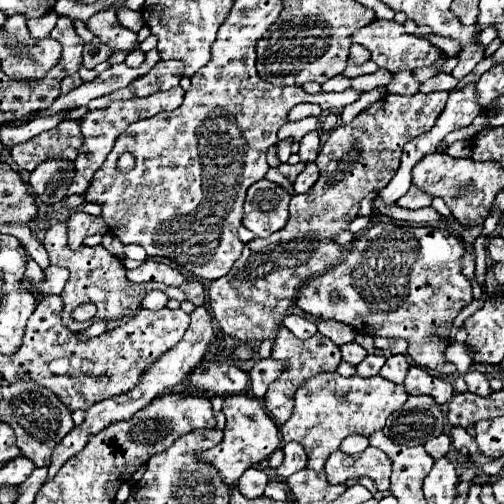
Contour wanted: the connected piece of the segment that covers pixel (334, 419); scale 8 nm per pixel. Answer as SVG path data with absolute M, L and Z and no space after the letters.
M324 372L308 380L302 388L296 390L294 412L290 420L282 426L284 442L300 442L308 452L308 468L320 472L326 464L326 458L338 450L340 442L350 434L370 436L376 430L382 430L386 418L396 412L408 394L402 384L384 380L382 376L344 378L338 372Z

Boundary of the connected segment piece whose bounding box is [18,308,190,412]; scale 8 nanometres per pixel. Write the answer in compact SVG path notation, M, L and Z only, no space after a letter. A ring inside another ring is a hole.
M138 310L136 316L128 318L120 328L114 328L112 332L106 332L102 336L96 336L88 342L78 340L78 334L74 334L72 340L72 356L68 360L68 352L56 364L54 368L18 368L28 374L30 380L36 380L40 386L54 392L62 404L68 410L88 410L92 404L106 400L110 396L128 392L134 388L144 374L148 366L156 362L160 354L170 350L182 336L190 324L190 315L183 310Z

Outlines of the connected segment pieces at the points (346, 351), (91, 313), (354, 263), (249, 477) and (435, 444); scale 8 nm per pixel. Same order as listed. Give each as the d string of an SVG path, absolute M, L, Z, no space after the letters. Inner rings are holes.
M356 342L344 344L340 348L340 352L342 352L342 360L348 362L348 364L352 364L352 366L358 366L362 362L362 358L366 358L366 350L360 344L356 344Z
M92 302L88 304L82 304L78 306L74 312L72 312L72 318L78 320L78 322L86 322L86 320L92 320L96 316L96 306Z
M374 224L366 234L358 236L334 270L322 274L322 278L312 278L298 292L298 302L294 302L302 312L320 320L338 320L352 326L360 334L384 336L384 338L404 338L410 342L410 356L418 366L436 370L440 374L454 374L456 366L444 358L444 350L450 344L450 330L454 318L472 298L472 284L462 274L460 260L464 256L464 244L458 236L448 234L434 226L398 226L398 224ZM330 292L338 292L338 302L330 300Z
M248 468L242 478L238 480L238 490L246 496L246 498L260 498L264 494L264 488L268 484L268 476L262 470L256 468Z
M442 434L442 436L438 436L438 438L428 440L428 442L424 444L424 448L426 448L426 452L428 452L434 460L438 460L438 458L442 458L442 456L446 456L446 454L450 452L450 438L448 438L446 434Z

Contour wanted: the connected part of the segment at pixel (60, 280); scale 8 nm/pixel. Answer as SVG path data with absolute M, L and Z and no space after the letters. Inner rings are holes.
M48 266L44 270L44 280L38 286L38 292L42 296L46 294L60 294L64 290L64 284L68 280L68 270L66 268L58 268L58 266Z

